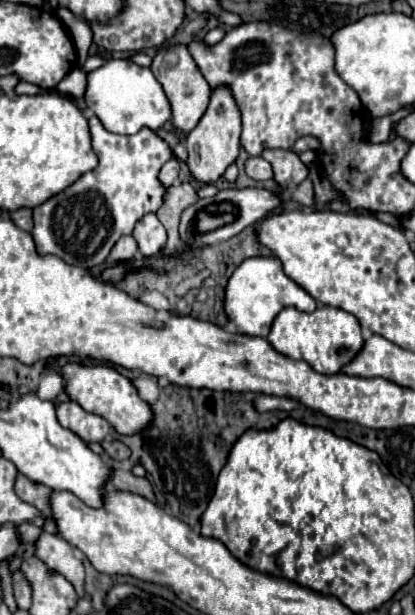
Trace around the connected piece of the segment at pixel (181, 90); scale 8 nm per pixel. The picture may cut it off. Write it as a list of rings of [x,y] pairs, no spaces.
[[[169,45],[169,47],[159,49],[159,53],[153,57],[151,71],[157,77],[157,81],[163,85],[163,91],[165,91],[169,103],[171,103],[173,125],[177,129],[189,133],[197,125],[197,121],[203,117],[213,89],[209,87],[209,83],[205,81],[205,77],[197,69],[197,65],[195,65],[195,61],[189,55],[185,45]]]

